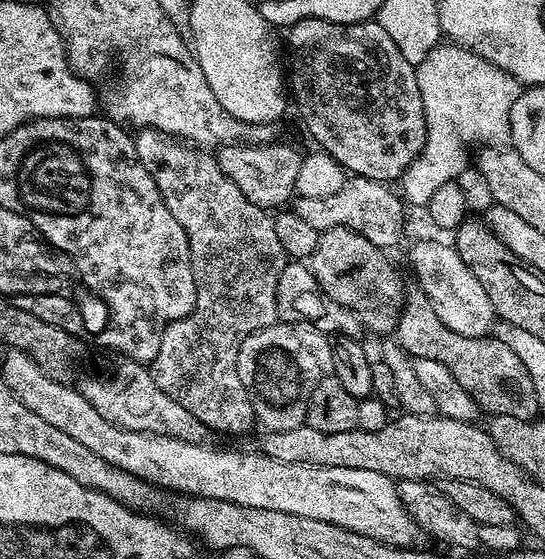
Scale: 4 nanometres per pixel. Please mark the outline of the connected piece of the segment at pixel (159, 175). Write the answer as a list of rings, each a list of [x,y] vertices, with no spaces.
[[[141,128],[134,135],[134,148],[137,156],[140,157],[141,164],[144,165],[144,169],[148,170],[149,175],[156,182],[156,187],[160,191],[160,195],[164,197],[164,203],[168,206],[168,211],[180,223],[180,227],[184,229],[185,235],[188,237],[189,260],[192,261],[192,277],[196,281],[196,305],[194,306],[194,311],[188,313],[188,317],[172,321],[162,330],[160,353],[156,353],[154,360],[148,364],[150,375],[156,381],[156,385],[160,385],[160,389],[164,389],[164,393],[168,393],[168,397],[172,397],[172,401],[180,401],[180,405],[184,405],[184,409],[188,409],[188,413],[192,413],[192,417],[200,420],[207,429],[227,431],[230,435],[242,435],[245,431],[250,431],[253,427],[256,427],[256,420],[254,417],[254,406],[250,403],[250,393],[238,376],[238,346],[252,333],[256,333],[265,327],[271,327],[273,323],[279,322],[276,287],[279,284],[280,273],[286,267],[288,257],[284,253],[283,245],[280,244],[280,239],[276,234],[271,212],[265,207],[254,205],[252,201],[248,201],[248,197],[245,197],[244,193],[240,192],[236,183],[230,181],[227,175],[223,173],[217,158],[211,152],[188,144],[177,136],[164,134],[160,130],[152,130],[150,128]]]

